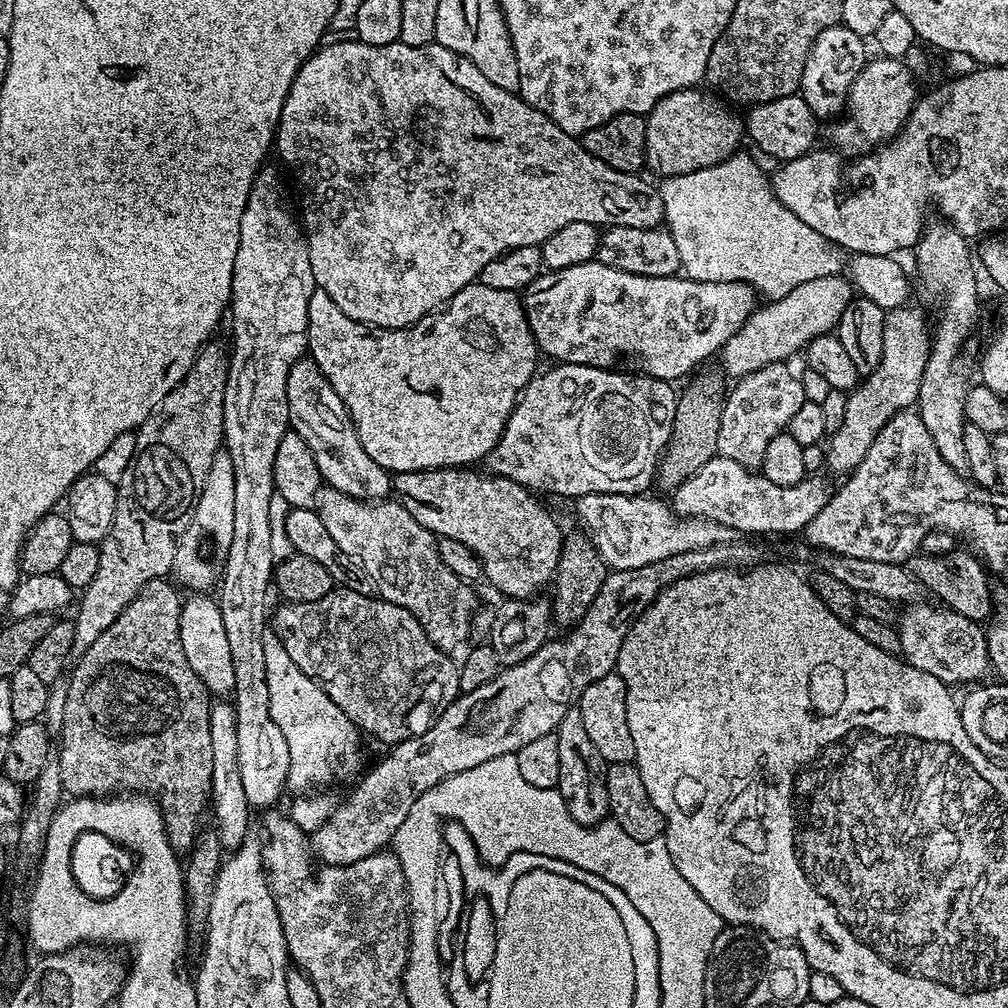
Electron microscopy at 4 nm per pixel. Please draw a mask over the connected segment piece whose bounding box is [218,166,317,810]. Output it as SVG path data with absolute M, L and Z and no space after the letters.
M269 166L261 167L259 174L254 178L252 189L250 190L250 198L246 202L246 210L242 210L242 230L238 238L238 254L234 254L234 274L232 275L232 299L230 301L230 320L232 316L232 346L230 345L230 355L228 357L228 377L226 378L225 388L225 414L224 414L224 435L223 447L230 454L232 459L232 469L234 470L234 522L232 523L232 541L230 546L223 553L224 556L224 573L221 571L218 576L218 589L220 588L220 596L218 595L218 603L222 610L222 626L226 626L226 639L230 642L230 658L234 658L234 680L235 680L235 693L234 705L236 708L236 725L238 726L238 771L242 773L242 787L246 789L246 798L249 805L256 810L268 810L273 807L272 804L280 796L280 791L285 791L288 782L288 771L290 770L290 746L286 746L286 738L282 734L282 730L278 730L278 722L274 722L274 718L270 714L270 690L266 682L266 650L264 649L264 642L266 639L266 631L264 632L264 611L268 608L268 588L270 592L270 585L274 580L274 557L272 554L272 523L270 522L270 502L272 497L276 495L276 483L274 482L274 458L278 458L278 446L282 446L282 438L290 431L288 419L290 418L290 406L286 402L286 378L290 378L290 366L294 366L294 362L298 362L301 356L308 352L308 311L310 310L310 298L313 292L317 291L316 283L314 282L314 274L310 270L310 254L308 253L308 241L304 238L304 230L301 221L298 219L297 213L294 211L294 204L288 201L288 196L284 193L284 180L280 177L281 169L268 168Z

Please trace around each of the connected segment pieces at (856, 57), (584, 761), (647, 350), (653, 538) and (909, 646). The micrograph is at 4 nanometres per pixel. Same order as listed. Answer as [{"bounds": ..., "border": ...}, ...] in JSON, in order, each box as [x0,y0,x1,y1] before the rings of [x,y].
[{"bounds":[799,23,866,118],"border":[[[842,23],[822,30],[822,34],[814,38],[802,70],[799,95],[803,96],[806,106],[810,106],[810,110],[817,118],[836,118],[845,111],[852,83],[856,81],[856,75],[864,69],[866,63],[864,44],[865,37],[854,34],[854,30],[850,30]]]},{"bounds":[556,707,609,826],"border":[[[579,707],[572,708],[556,727],[558,738],[558,782],[556,788],[566,802],[566,810],[574,818],[574,822],[589,826],[600,823],[609,815],[608,795],[606,794],[606,774],[608,765],[602,754],[590,742],[590,734],[586,734],[586,726],[582,723]]]},{"bounds":[522,258,758,382],"border":[[[600,258],[587,260],[578,266],[566,266],[565,268],[545,271],[534,282],[530,282],[528,287],[523,289],[522,292],[524,313],[528,316],[528,325],[532,331],[532,337],[536,339],[537,349],[543,355],[545,352],[552,359],[552,362],[559,362],[561,364],[592,364],[599,370],[601,368],[612,368],[619,356],[632,356],[633,362],[640,367],[637,369],[643,375],[653,376],[659,380],[667,380],[669,382],[677,382],[676,380],[682,379],[684,375],[687,377],[689,373],[696,370],[691,370],[691,368],[698,367],[703,360],[710,359],[715,352],[717,355],[723,349],[724,343],[747,322],[752,312],[757,309],[758,301],[756,301],[756,296],[758,296],[757,289],[753,288],[751,284],[743,284],[741,280],[735,280],[734,282],[714,282],[713,280],[710,282],[698,282],[697,280],[689,280],[683,274],[654,276],[645,274],[640,270],[629,270],[624,266],[606,264]]]},{"bounds":[575,494,738,572],"border":[[[586,494],[575,501],[576,516],[581,520],[583,531],[604,559],[605,564],[613,572],[618,570],[634,570],[638,566],[650,566],[650,562],[662,562],[662,558],[670,558],[670,554],[682,554],[686,550],[702,550],[715,544],[731,544],[738,533],[730,526],[719,524],[716,520],[703,520],[701,516],[685,518],[679,515],[671,503],[668,504],[659,495],[637,494]]]},{"bounds":[897,603,992,686],"border":[[[922,603],[909,605],[897,625],[903,659],[949,686],[983,681],[992,668],[985,629],[951,608]]]}]

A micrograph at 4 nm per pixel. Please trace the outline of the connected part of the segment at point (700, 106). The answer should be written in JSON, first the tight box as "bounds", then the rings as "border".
{"bounds":[645,86,746,178],"border":[[[698,86],[660,99],[646,116],[645,167],[663,178],[693,173],[733,155],[744,140],[746,126],[725,104],[717,93]]]}

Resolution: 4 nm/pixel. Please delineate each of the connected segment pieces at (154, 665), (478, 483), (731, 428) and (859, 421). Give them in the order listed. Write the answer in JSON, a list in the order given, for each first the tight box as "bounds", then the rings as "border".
[{"bounds":[58,579,214,854],"border":[[[167,579],[152,580],[137,594],[132,602],[120,614],[112,625],[98,638],[83,655],[75,661],[66,683],[66,710],[62,718],[62,726],[58,733],[58,759],[60,773],[62,774],[62,786],[69,797],[98,796],[107,798],[113,794],[143,794],[155,800],[160,812],[164,816],[164,832],[168,835],[170,846],[177,853],[184,854],[195,843],[197,836],[202,831],[200,819],[204,812],[209,811],[210,797],[212,795],[212,775],[214,774],[214,757],[210,746],[210,693],[204,683],[190,670],[190,662],[186,662],[186,653],[182,651],[182,638],[180,637],[180,605],[182,596],[179,596],[177,585]]]},{"bounds":[392,466,564,600],"border":[[[461,466],[459,468],[426,468],[423,472],[397,472],[392,476],[392,489],[395,499],[406,510],[410,510],[410,514],[414,514],[414,519],[422,526],[426,526],[426,530],[430,530],[438,538],[445,536],[446,538],[454,538],[454,542],[462,542],[462,546],[470,546],[470,550],[480,559],[480,570],[483,579],[489,580],[498,591],[501,597],[511,598],[513,600],[526,600],[537,595],[539,588],[544,588],[553,583],[557,568],[560,567],[560,552],[564,549],[564,536],[560,528],[556,525],[556,520],[535,500],[533,493],[529,489],[523,488],[520,484],[508,478],[501,476],[493,476],[485,474],[483,471],[472,472],[471,467]]]},{"bounds":[718,363,805,469],"border":[[[787,363],[771,364],[754,370],[750,375],[743,376],[735,381],[736,389],[727,393],[722,418],[718,426],[718,453],[738,462],[744,468],[759,469],[763,456],[766,454],[766,446],[770,441],[787,429],[790,418],[798,411],[798,406],[805,402],[804,391],[800,385],[800,376],[788,369]]]},{"bounds":[826,306,932,473],"border":[[[911,306],[890,309],[884,317],[882,358],[878,366],[866,378],[861,379],[851,392],[842,414],[842,426],[831,433],[826,444],[826,468],[830,473],[851,473],[866,458],[866,450],[874,438],[886,426],[890,417],[911,409],[920,399],[920,383],[926,370],[928,355],[932,349],[930,324],[920,317],[920,312]]]}]

